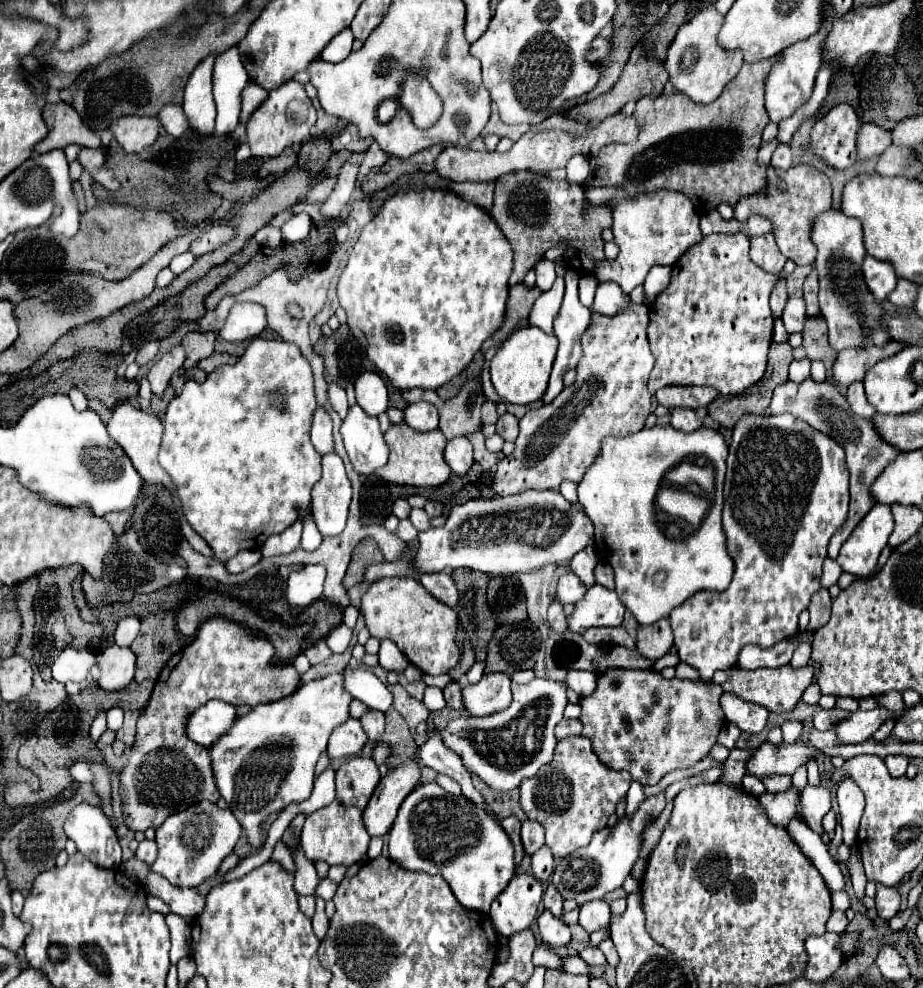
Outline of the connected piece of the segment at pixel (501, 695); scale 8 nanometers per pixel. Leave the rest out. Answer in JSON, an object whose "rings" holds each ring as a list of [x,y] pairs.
{"rings":[[[486,674],[478,684],[464,688],[464,704],[472,716],[488,716],[500,712],[512,704],[512,680],[510,676]]]}

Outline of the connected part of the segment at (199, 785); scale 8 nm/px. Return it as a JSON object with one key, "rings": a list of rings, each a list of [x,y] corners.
{"rings":[[[218,616],[218,618],[208,618],[204,624],[200,624],[200,630],[196,632],[196,640],[168,660],[168,664],[158,676],[158,682],[154,686],[148,706],[140,712],[136,742],[134,742],[130,760],[124,772],[120,774],[122,812],[124,812],[124,822],[130,830],[144,832],[146,828],[158,828],[170,814],[182,812],[190,808],[192,804],[198,804],[200,800],[216,802],[220,798],[220,792],[216,788],[216,780],[212,774],[210,748],[200,746],[186,736],[188,718],[192,716],[192,710],[198,710],[202,704],[206,704],[212,698],[224,700],[232,706],[248,704],[254,708],[256,704],[276,702],[280,698],[294,694],[300,686],[300,674],[296,672],[292,664],[276,664],[274,654],[276,654],[276,648],[270,644],[266,636],[254,634],[252,630],[240,626],[238,622]]]}

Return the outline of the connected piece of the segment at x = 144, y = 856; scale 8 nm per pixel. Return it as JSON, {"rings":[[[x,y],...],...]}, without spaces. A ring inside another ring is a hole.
{"rings":[[[142,840],[140,844],[138,844],[138,850],[136,850],[136,858],[140,858],[140,860],[144,860],[146,864],[152,864],[154,860],[156,860],[156,854],[158,854],[158,846],[156,846],[156,842],[154,840]]]}

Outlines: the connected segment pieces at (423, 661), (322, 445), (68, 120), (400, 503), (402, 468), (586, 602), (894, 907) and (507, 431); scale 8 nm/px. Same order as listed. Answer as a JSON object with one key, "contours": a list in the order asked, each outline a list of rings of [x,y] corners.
{"contours":[[[[414,576],[380,578],[372,582],[362,596],[360,612],[366,620],[366,628],[374,638],[390,638],[422,672],[440,676],[460,662],[462,652],[456,642],[456,610],[444,606],[442,602],[436,602],[436,598],[432,598],[432,594],[428,594]]],[[[316,406],[314,410],[314,418],[312,418],[312,444],[316,448],[318,454],[328,454],[334,450],[334,442],[332,442],[332,418],[328,416],[328,410],[324,410],[324,406]]],[[[66,102],[46,104],[42,116],[48,124],[48,136],[36,144],[36,154],[44,154],[54,148],[66,148],[70,144],[78,144],[84,148],[100,148],[100,138],[84,126],[82,118]]],[[[398,498],[398,500],[394,502],[394,506],[392,506],[394,516],[398,516],[400,520],[408,518],[408,516],[410,516],[410,510],[412,510],[412,506],[410,506],[410,504],[408,504],[404,498]]],[[[392,424],[386,434],[384,440],[390,448],[390,458],[386,462],[386,466],[382,466],[380,470],[376,470],[374,474],[390,484],[410,484],[410,486],[420,486],[420,488],[428,488],[428,486],[440,486],[448,480],[450,476],[450,468],[442,458],[444,446],[446,446],[446,438],[440,430],[432,430],[432,432],[414,432],[408,424]]],[[[594,584],[588,588],[584,598],[576,602],[574,614],[568,616],[568,628],[578,632],[592,626],[620,626],[624,612],[626,610],[620,606],[614,590]]],[[[878,884],[878,888],[876,888],[876,910],[878,910],[878,916],[884,918],[884,920],[894,918],[898,914],[898,910],[900,910],[900,894],[898,894],[898,890]]],[[[504,414],[498,418],[496,422],[496,432],[506,440],[506,442],[514,442],[518,438],[518,418],[514,414]]]]}

